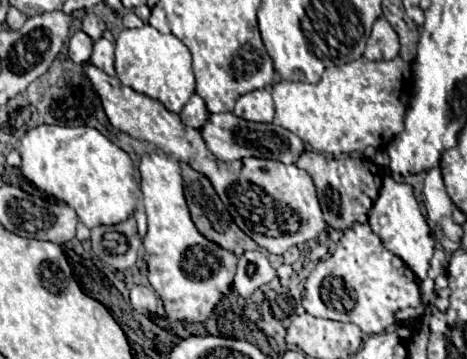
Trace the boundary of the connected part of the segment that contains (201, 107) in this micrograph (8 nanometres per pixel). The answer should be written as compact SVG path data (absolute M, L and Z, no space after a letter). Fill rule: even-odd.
M192 95L192 97L190 97L190 101L184 105L184 109L182 109L180 117L182 117L184 125L194 127L194 129L202 129L202 127L204 127L204 123L208 121L210 113L208 113L208 109L206 109L204 99L202 99L200 95Z

